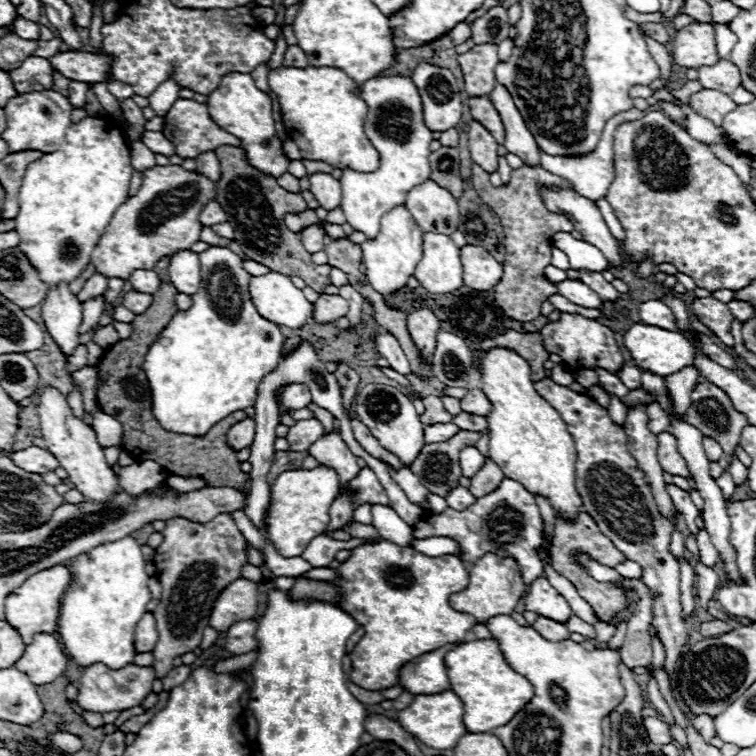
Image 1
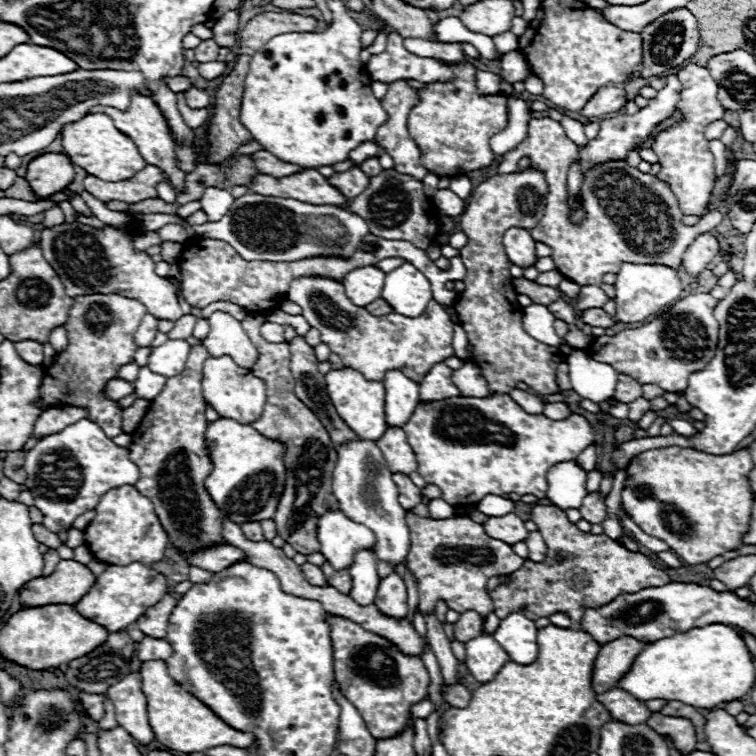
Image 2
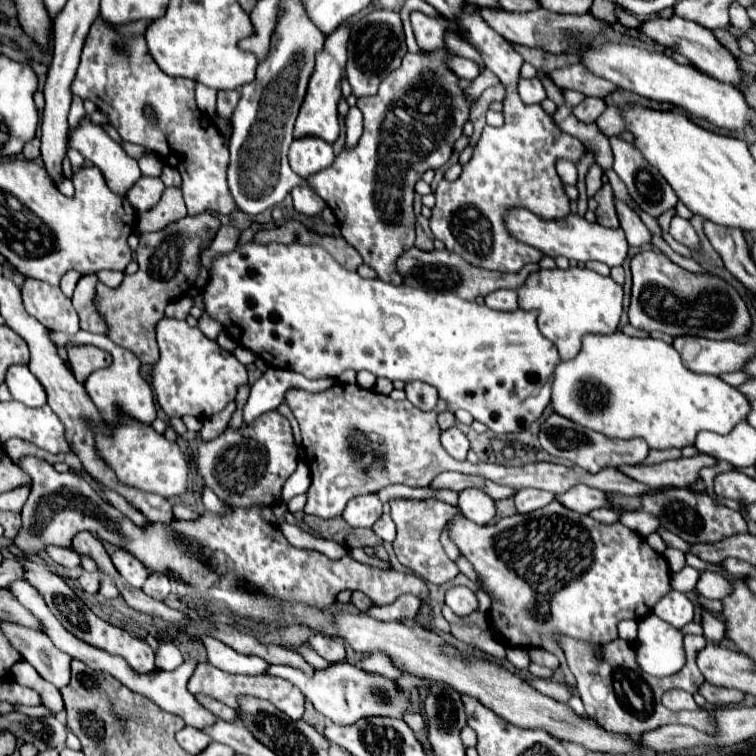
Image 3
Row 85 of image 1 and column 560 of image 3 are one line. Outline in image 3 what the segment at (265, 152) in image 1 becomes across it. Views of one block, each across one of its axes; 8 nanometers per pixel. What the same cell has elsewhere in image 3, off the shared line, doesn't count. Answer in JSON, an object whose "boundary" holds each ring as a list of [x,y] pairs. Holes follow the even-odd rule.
{"boundary":[[[512,208],[506,214],[506,226],[510,230],[512,236],[516,236],[518,240],[538,248],[540,252],[556,258],[556,256],[566,256],[568,260],[574,262],[590,262],[590,260],[598,260],[612,266],[622,266],[622,262],[626,260],[626,238],[624,238],[624,230],[622,228],[606,228],[600,226],[598,222],[588,222],[578,214],[568,214],[562,220],[542,220],[536,214],[532,214],[526,208]]]}

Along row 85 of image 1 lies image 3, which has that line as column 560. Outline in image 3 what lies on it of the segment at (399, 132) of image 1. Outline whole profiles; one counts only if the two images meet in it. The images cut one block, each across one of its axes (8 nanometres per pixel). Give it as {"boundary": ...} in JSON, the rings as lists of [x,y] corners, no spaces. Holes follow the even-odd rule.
{"boundary":[[[622,332],[608,336],[588,334],[584,336],[582,350],[574,360],[562,362],[554,370],[552,384],[552,406],[560,416],[602,432],[610,438],[634,438],[642,436],[650,448],[686,448],[694,446],[696,434],[700,430],[710,430],[716,434],[728,434],[740,422],[748,418],[748,400],[738,392],[738,388],[726,384],[718,376],[702,376],[684,368],[680,354],[656,338],[632,338]]]}

